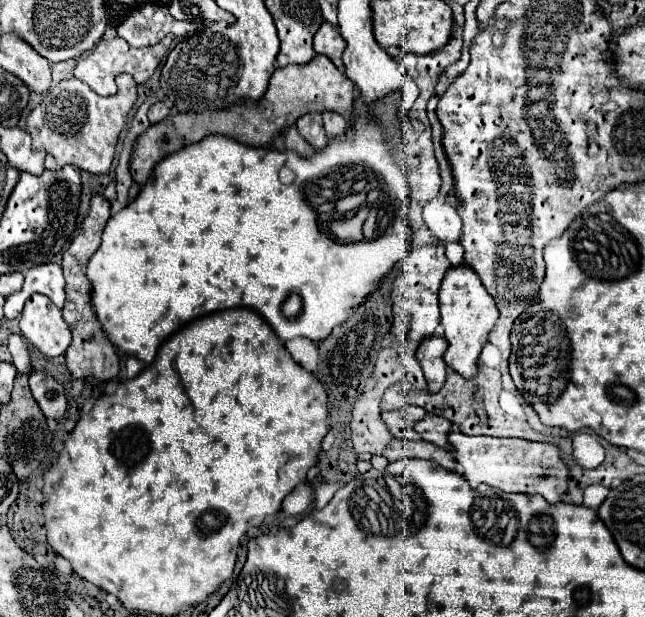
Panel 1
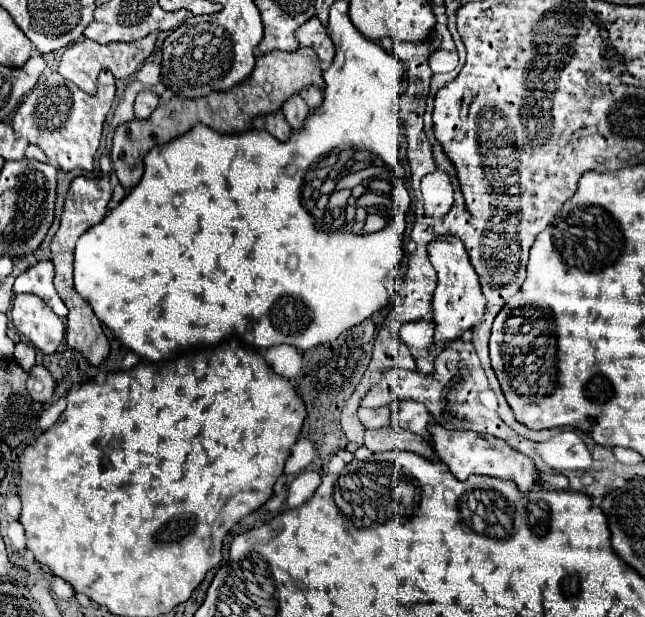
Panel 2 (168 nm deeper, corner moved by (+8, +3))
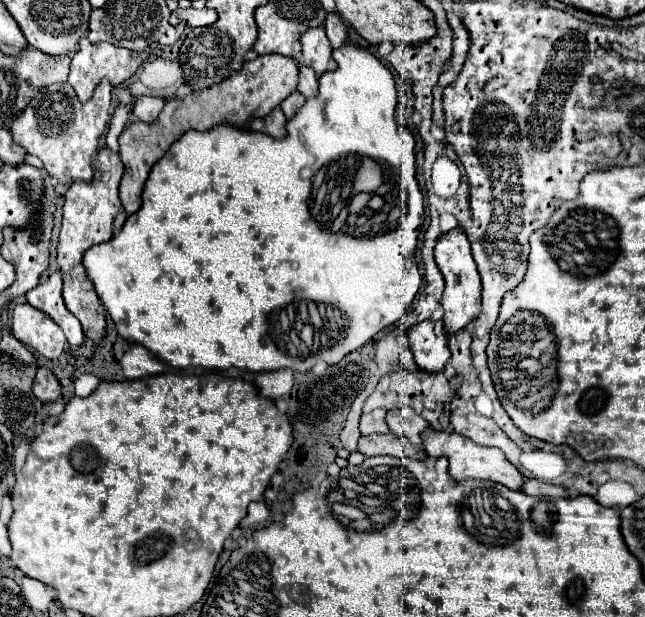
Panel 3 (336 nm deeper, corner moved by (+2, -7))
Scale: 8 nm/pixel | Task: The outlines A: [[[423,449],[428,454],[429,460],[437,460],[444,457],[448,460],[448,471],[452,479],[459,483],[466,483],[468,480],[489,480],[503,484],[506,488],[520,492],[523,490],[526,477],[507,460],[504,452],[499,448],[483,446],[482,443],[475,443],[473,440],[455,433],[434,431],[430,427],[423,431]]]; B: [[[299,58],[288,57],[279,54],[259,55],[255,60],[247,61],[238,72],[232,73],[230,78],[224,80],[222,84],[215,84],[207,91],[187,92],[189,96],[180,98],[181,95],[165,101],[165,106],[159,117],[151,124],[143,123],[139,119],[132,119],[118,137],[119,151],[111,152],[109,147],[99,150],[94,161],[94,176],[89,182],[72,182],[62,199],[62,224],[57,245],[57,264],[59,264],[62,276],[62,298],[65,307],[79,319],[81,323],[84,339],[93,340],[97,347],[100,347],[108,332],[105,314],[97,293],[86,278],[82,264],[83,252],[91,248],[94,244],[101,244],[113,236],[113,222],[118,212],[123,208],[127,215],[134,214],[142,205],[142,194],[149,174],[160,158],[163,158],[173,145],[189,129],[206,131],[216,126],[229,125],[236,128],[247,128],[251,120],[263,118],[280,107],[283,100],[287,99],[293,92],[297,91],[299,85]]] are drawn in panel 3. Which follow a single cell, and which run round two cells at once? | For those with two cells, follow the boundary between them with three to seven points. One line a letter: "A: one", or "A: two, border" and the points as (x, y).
A: one
B: two, border (118, 152), (118, 157), (123, 167), (118, 195), (123, 207)

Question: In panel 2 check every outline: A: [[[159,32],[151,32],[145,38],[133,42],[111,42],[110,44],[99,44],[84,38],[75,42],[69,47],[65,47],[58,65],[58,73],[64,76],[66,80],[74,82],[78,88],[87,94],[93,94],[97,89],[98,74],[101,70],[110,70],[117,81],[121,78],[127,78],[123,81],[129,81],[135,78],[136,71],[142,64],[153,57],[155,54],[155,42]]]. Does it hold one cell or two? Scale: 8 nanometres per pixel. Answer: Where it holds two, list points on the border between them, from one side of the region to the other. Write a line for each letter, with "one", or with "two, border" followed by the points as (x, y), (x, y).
A: one

